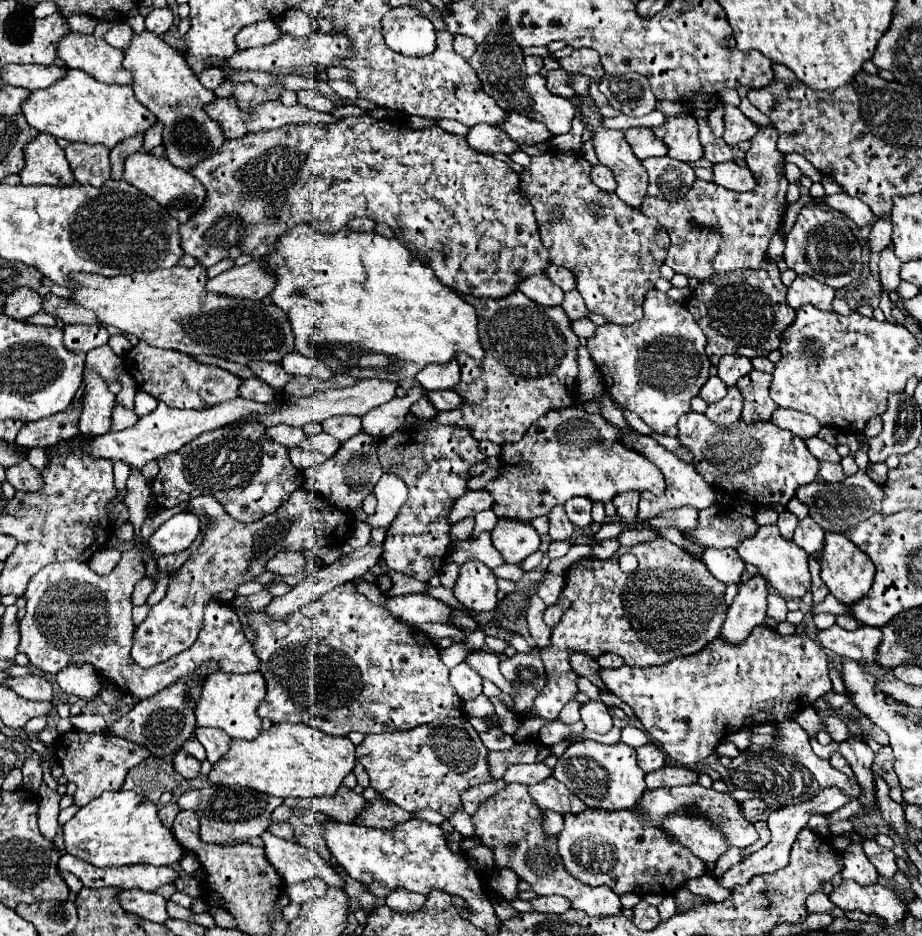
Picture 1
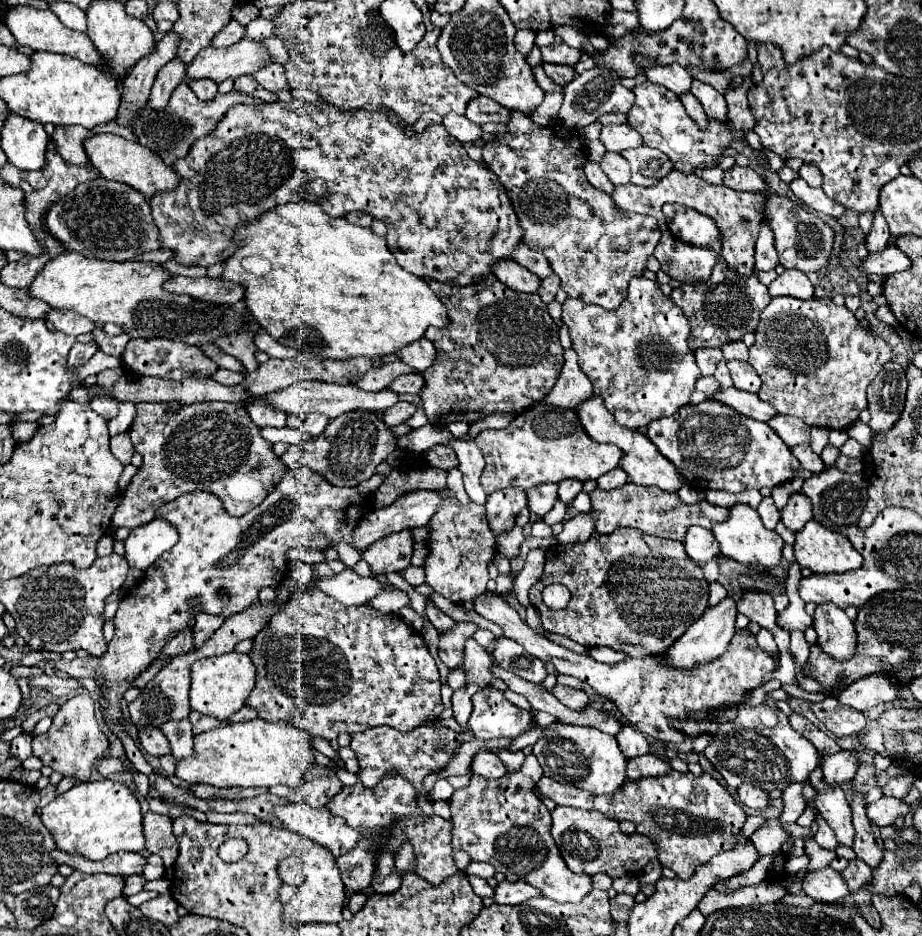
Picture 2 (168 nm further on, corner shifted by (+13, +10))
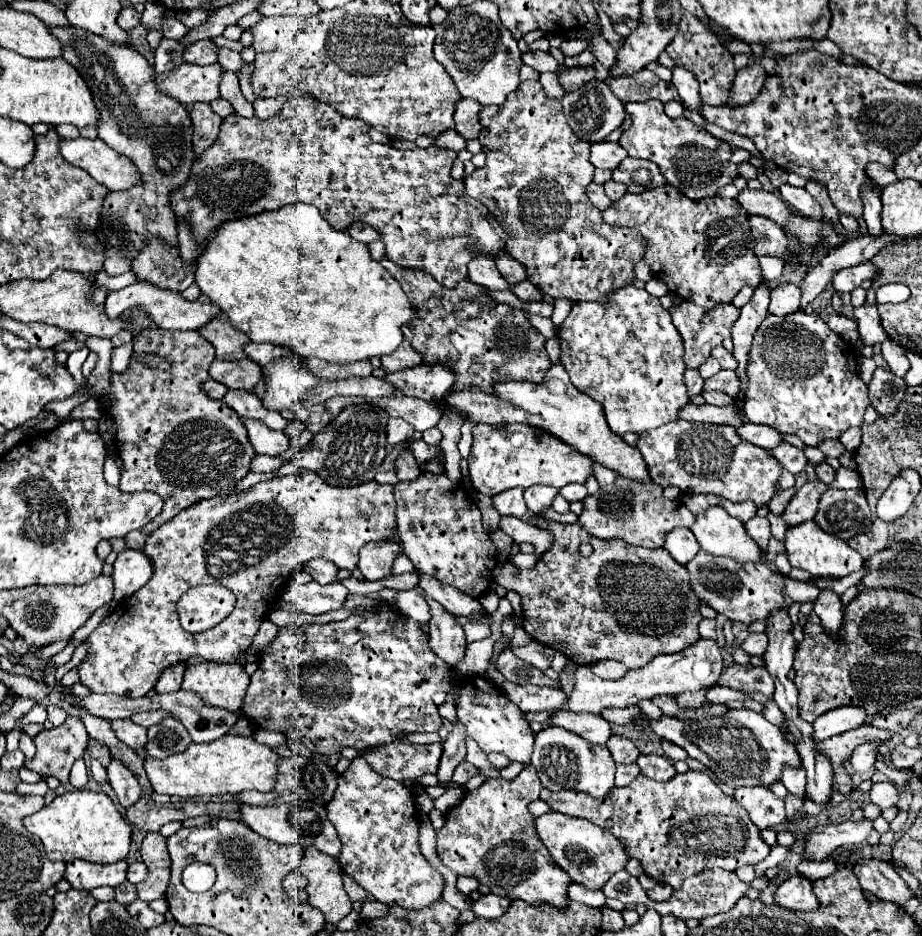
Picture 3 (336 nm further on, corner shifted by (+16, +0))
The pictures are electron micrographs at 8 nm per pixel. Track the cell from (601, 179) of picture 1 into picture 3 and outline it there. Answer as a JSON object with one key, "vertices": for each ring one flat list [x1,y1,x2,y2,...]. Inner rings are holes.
{"vertices":[[590,183,590,185,588,185,586,195,588,195,588,199,590,199,590,201,600,209,600,211,608,209,608,207,610,207,610,203,612,203,612,201,606,197,604,187,602,187,602,185,596,185,596,183]]}

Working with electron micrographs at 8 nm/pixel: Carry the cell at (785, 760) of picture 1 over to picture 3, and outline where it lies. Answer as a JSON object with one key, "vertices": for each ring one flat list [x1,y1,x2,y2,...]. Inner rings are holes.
{"vertices":[[630,705,624,709,608,709,602,713,602,717,616,725,626,725,638,719,648,721,658,737,668,739,670,743,682,747,690,757,698,759,708,769,712,769,712,773,732,789,770,787,774,781,780,779,784,765,792,765,792,767,802,765,796,747,792,743,786,743,780,727,766,721,762,713,750,709,726,711,720,717,706,717,706,719,678,719,678,717,662,715,660,719,652,721,636,705]]}

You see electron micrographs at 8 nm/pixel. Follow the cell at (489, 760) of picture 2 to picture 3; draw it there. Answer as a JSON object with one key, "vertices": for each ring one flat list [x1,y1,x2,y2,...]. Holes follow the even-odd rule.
{"vertices":[[464,761,464,763,460,763,460,765,456,767,456,771,454,771,454,775,452,775,452,781,458,783,458,785,464,785,472,775,476,775,476,769,474,769,468,761]]}

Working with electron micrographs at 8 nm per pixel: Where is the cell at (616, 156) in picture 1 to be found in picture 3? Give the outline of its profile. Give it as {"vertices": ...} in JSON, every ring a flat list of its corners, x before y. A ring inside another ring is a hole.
{"vertices":[[608,181,608,183,604,185,604,191,606,191,606,195,608,195,612,201,618,201,618,199,626,193,626,187,624,187,624,183]]}

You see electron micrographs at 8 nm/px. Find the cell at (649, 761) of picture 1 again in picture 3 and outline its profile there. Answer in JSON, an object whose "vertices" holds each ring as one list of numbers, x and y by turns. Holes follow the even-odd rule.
{"vertices":[[612,735,612,737,608,739,606,747,610,749,610,753,612,753,616,765,622,765,622,763,636,763,636,759,638,759,638,755,640,755,638,749,636,749,636,745,634,745,630,739,618,737,618,735]]}

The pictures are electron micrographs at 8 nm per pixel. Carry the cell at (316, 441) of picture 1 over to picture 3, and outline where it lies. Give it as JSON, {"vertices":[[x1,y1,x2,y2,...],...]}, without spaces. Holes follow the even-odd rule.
{"vertices":[[242,419,248,431,248,439,256,453,260,455,280,455,290,447,290,439,282,431,272,431,260,421]]}

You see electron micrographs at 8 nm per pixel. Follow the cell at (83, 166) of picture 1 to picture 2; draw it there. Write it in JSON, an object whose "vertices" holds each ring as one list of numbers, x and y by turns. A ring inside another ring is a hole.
{"vertices":[[71,125,71,127,55,127,55,133,51,137,55,151,71,165,77,167,91,167,89,157,85,155,83,149,83,141,87,137,91,137,93,133,89,129,83,129,79,125]]}

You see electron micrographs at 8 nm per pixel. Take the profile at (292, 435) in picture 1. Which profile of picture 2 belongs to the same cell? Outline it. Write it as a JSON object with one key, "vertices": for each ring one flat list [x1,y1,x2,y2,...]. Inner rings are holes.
{"vertices":[[255,401,247,407,247,413,251,421,257,427,285,427,287,425,287,415,283,411,275,411,273,407,267,407,263,401]]}

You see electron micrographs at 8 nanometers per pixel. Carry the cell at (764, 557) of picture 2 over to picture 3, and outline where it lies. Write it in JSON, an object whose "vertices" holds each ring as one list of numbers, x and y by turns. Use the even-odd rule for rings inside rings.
{"vertices":[[714,505,714,507,708,507,706,511,698,513,696,515,696,521,692,523,692,529,690,529,694,535,696,535,696,541,700,543,700,547,712,555,726,555,726,557,732,557,740,563,758,563,760,561,760,547,756,543,752,543,752,539,748,537,746,529,744,529,744,523,730,517,722,507]]}

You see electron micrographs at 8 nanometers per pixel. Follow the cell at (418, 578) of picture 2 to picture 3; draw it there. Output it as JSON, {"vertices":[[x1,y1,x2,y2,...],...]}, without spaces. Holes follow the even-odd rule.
{"vertices":[[426,599,430,605,432,619,428,621,428,645,430,649,444,659,448,665,456,665,464,657,466,649,466,635,462,625,456,621,456,615,450,615,436,603,434,599]]}

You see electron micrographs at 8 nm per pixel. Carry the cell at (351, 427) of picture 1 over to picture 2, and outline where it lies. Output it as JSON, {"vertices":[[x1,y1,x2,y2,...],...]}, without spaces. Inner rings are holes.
{"vertices":[[311,413,311,415,307,415,307,419,305,419,305,429,307,429,307,433,311,433,313,437,317,437,319,433,323,433,323,429,329,425,329,417,319,417,319,413]]}

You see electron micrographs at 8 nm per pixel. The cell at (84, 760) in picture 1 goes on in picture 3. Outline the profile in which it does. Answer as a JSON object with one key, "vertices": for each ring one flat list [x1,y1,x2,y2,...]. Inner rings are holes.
{"vertices":[[68,715,60,727,40,731,34,737,34,743,36,757,26,763,26,767,40,775,68,783,72,763,86,753,88,733,78,715]]}

